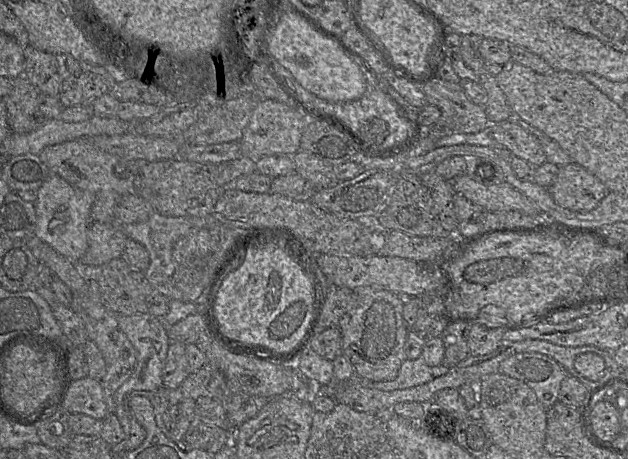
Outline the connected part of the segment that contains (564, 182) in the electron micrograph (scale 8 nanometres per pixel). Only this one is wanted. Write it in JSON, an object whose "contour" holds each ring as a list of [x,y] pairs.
{"contour":[[[574,162],[558,167],[556,179],[547,189],[554,201],[565,209],[593,210],[609,192],[601,181]]]}

